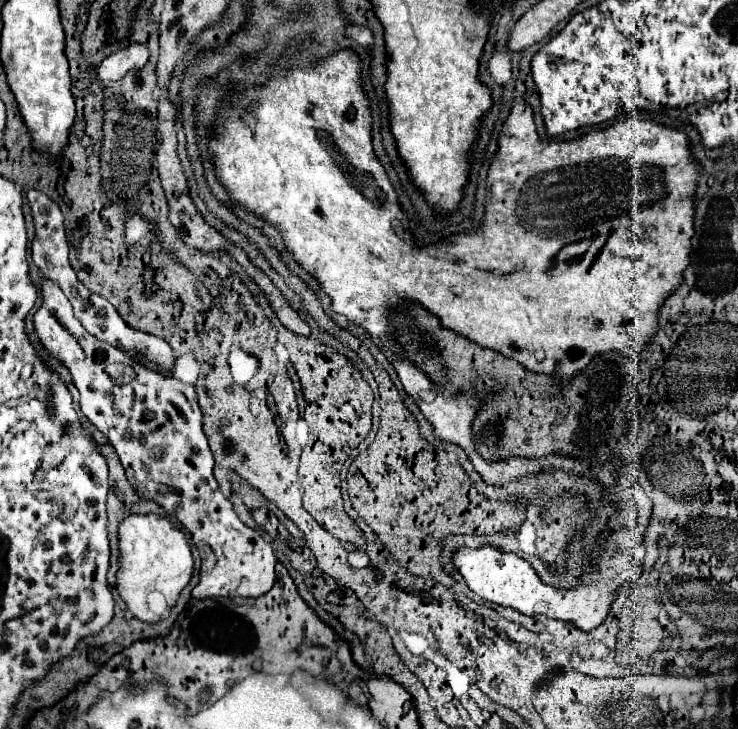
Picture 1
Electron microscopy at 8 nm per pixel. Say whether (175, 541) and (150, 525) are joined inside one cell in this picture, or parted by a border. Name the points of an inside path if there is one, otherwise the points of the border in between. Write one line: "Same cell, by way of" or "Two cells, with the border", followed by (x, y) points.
Same cell, by way of (161, 536)

